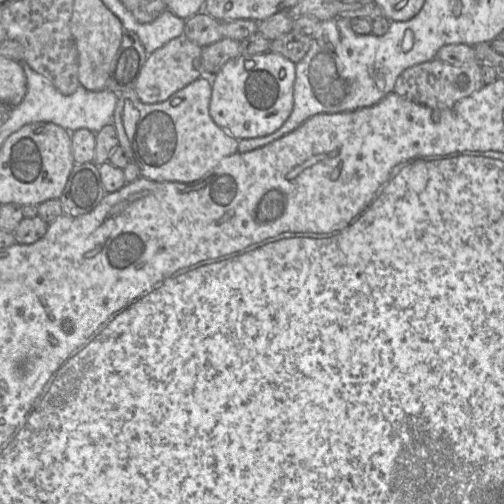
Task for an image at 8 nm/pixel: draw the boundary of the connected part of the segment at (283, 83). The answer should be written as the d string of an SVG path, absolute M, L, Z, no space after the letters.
M271 51L231 59L213 77L210 116L237 140L269 135L291 114L295 76L295 63Z

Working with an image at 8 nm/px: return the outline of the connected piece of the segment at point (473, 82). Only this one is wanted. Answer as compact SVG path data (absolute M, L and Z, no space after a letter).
M432 59L405 69L396 79L394 94L432 110L448 110L457 102L479 91L485 84L478 62L452 65Z

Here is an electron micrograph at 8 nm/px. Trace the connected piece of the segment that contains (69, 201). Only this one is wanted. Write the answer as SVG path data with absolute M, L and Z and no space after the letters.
M75 163L58 199L64 214L79 216L92 211L106 194L99 165Z

